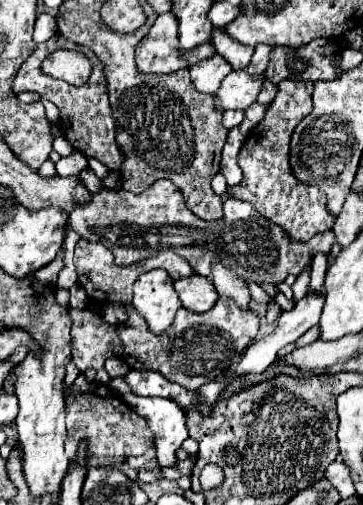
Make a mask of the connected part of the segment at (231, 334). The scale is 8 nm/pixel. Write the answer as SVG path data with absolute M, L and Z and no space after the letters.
M219 297L219 301L215 303L215 307L209 313L193 313L193 311L185 311L183 307L177 311L177 317L173 321L173 325L163 333L163 335L155 335L149 333L149 327L145 323L145 319L133 309L129 307L129 319L125 323L119 325L119 337L125 343L125 355L123 359L129 361L139 361L141 369L149 369L149 371L157 371L161 375L165 375L165 379L179 383L181 387L195 391L197 387L213 381L215 377L223 375L231 365L237 365L245 353L245 349L253 343L253 339L257 337L259 331L259 315L253 309L241 309L239 305L235 305L235 301L231 297Z

